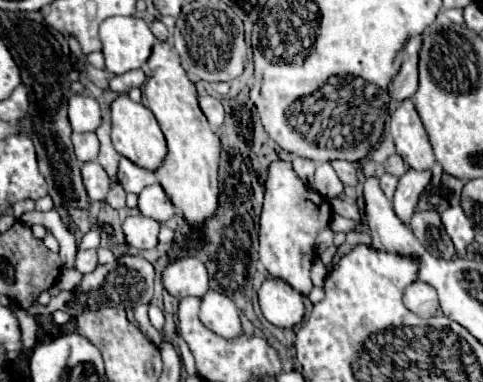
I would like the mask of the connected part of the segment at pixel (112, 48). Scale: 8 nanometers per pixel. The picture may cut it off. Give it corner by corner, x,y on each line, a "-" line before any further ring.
112,16
100,24
106,70
124,74
142,68
156,42
148,24
134,16

